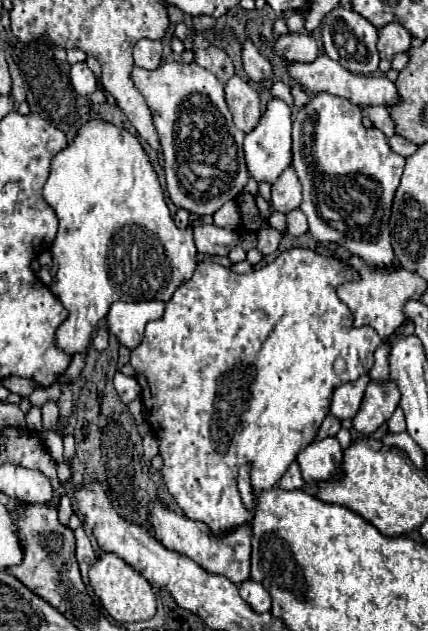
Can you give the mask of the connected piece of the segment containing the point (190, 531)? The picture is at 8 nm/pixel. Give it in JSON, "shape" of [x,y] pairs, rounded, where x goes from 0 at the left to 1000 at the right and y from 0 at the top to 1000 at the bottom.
{"shape":[[[374,794],[350,797],[350,829],[360,835],[360,848],[374,854],[374,861],[397,870],[416,873],[421,880],[458,889],[472,902],[491,908],[509,908],[533,914],[547,927],[561,927],[579,918],[579,895],[584,895],[584,835],[551,835],[528,845],[500,845],[481,829],[439,823],[430,816],[411,816],[407,810],[393,810]]]}

